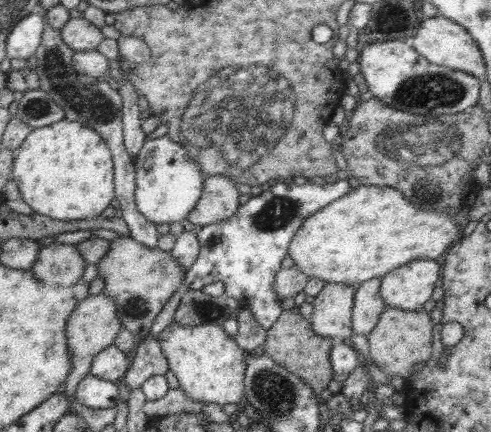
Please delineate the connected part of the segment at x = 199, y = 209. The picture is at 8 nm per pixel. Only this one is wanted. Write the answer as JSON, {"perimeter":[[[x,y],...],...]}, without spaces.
{"perimeter":[[[228,176],[206,177],[197,206],[188,213],[188,220],[197,228],[229,219],[241,206],[236,182]]]}

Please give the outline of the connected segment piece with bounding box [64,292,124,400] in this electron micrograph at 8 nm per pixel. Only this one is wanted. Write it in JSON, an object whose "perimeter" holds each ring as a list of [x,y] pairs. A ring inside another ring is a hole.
{"perimeter":[[[103,292],[98,295],[90,295],[80,301],[69,316],[66,338],[72,366],[70,374],[64,382],[64,394],[69,400],[76,398],[76,387],[80,380],[89,374],[93,358],[101,350],[112,345],[118,331],[124,329],[117,317],[116,303],[114,298],[106,296]]]}

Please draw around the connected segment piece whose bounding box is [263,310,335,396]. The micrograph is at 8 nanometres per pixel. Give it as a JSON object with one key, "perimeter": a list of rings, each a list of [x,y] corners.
{"perimeter":[[[283,310],[278,320],[267,330],[266,340],[263,342],[265,355],[273,358],[278,364],[287,368],[298,378],[309,384],[314,394],[327,388],[333,379],[333,368],[330,362],[330,351],[335,340],[318,336],[311,327],[310,320],[302,317],[300,313],[292,310]]]}

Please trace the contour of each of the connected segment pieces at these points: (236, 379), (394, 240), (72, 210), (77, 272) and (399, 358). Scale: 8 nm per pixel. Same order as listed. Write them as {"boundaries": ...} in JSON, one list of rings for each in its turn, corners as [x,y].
{"boundaries":[[[[177,322],[170,323],[157,337],[184,394],[193,401],[222,406],[240,403],[245,396],[246,356],[233,338],[216,323],[182,326]]],[[[356,184],[346,196],[334,200],[328,207],[304,219],[301,227],[294,233],[288,247],[288,256],[306,276],[319,278],[326,283],[354,284],[384,276],[394,268],[402,267],[412,260],[435,260],[455,242],[464,238],[464,229],[458,227],[453,216],[437,210],[426,212],[414,206],[400,191],[386,186],[365,186]]],[[[63,119],[51,126],[32,129],[18,148],[18,156],[12,168],[14,182],[24,202],[35,213],[54,220],[72,221],[98,217],[103,210],[111,206],[115,198],[112,154],[98,133],[78,122]]],[[[51,243],[38,252],[38,260],[29,268],[50,286],[73,286],[81,279],[88,262],[74,244]]],[[[386,306],[372,332],[366,335],[371,361],[382,372],[408,378],[412,373],[418,372],[431,357],[434,325],[429,313],[423,309],[405,311]]]]}

